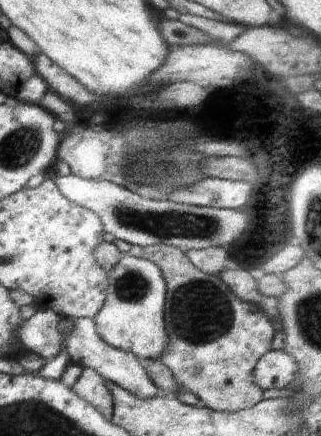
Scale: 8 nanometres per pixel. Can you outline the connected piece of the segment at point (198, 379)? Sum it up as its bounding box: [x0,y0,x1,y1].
[128,244,276,412]

